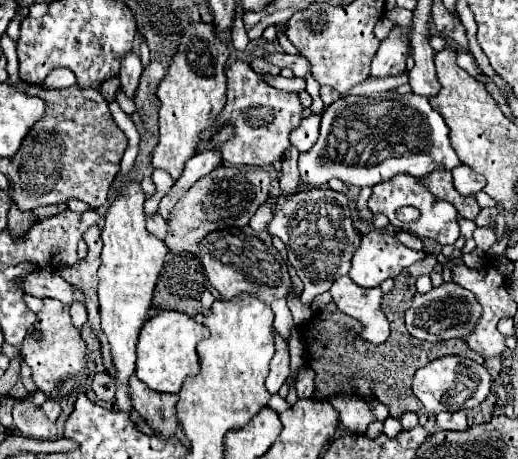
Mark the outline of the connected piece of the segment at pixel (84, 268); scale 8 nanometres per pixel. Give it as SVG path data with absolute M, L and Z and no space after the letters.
M95 224L93 228L85 230L83 240L87 242L87 256L83 260L79 260L79 264L73 264L69 268L57 268L57 274L61 278L65 278L69 284L77 286L77 290L83 292L85 296L85 310L87 310L87 324L89 328L97 334L99 342L101 342L101 356L103 356L103 366L107 370L109 376L113 376L113 358L109 356L109 344L105 344L105 334L101 332L99 326L99 304L97 304L97 268L101 264L101 228Z

